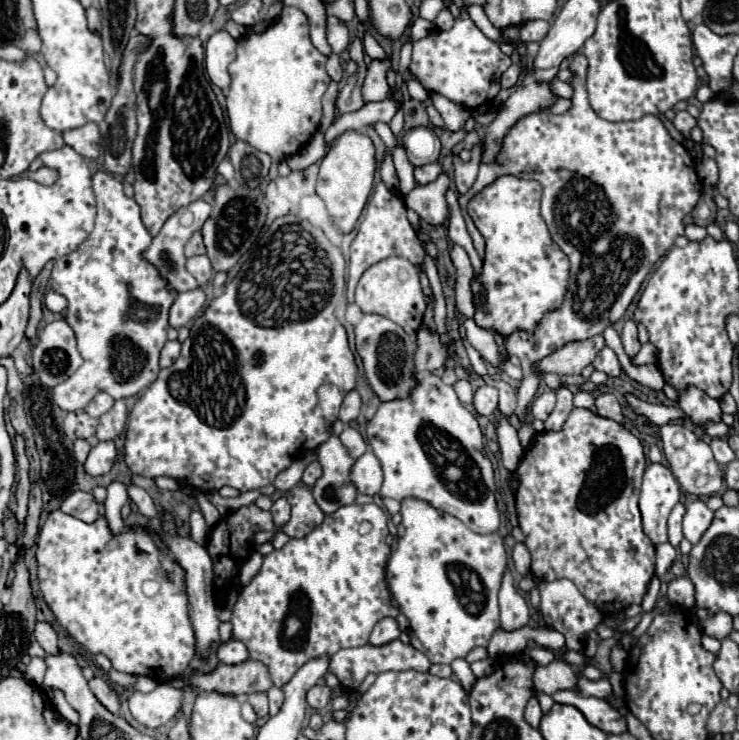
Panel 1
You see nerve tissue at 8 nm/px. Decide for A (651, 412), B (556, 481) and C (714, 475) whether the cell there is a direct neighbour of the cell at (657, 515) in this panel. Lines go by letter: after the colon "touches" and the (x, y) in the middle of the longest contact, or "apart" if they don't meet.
A: apart
B: touches (640, 509)
C: touches (674, 477)

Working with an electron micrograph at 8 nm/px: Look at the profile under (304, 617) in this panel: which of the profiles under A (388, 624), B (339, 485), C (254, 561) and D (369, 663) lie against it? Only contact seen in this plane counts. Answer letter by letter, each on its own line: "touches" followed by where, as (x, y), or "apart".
A: touches (376, 623)
B: touches (340, 506)
C: touches (255, 574)
D: touches (348, 647)

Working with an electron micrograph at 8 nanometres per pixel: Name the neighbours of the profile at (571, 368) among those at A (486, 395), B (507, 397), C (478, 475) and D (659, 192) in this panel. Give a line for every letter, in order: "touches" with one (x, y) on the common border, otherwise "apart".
A: apart
B: apart
C: apart
D: touches (558, 348)

